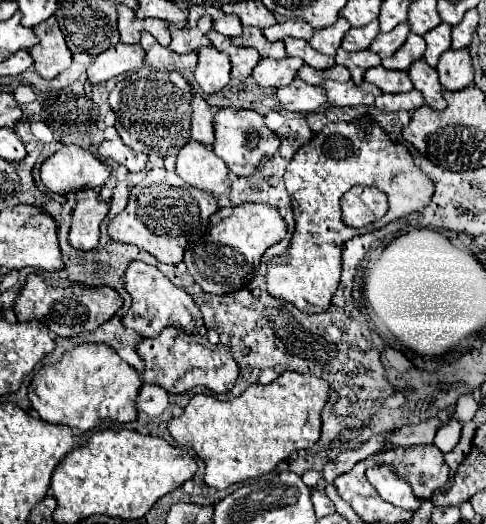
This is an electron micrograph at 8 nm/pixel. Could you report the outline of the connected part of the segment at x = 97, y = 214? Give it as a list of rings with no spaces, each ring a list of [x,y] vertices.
[[[79,190],[77,206],[71,218],[69,244],[79,250],[93,250],[99,244],[99,224],[107,216],[109,204],[99,196],[97,190]]]

